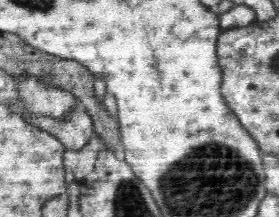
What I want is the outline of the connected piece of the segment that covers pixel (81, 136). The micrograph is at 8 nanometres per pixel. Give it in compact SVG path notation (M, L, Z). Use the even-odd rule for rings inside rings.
M80 102L62 121L44 116L21 115L21 118L27 124L59 138L66 150L81 150L96 136L92 117L86 113Z

